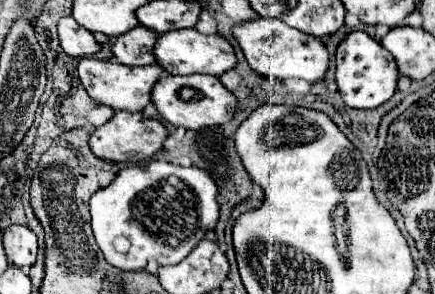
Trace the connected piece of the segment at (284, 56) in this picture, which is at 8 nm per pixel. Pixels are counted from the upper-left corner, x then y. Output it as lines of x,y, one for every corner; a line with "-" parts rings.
257,16
255,20
247,20
243,24
233,26
233,36
239,42
247,64
251,66
251,70
271,76
271,78
303,78
307,82
317,82
323,80
327,68
329,68
329,54
325,44
319,38
307,36
301,30
289,28
283,20
277,18
263,18

